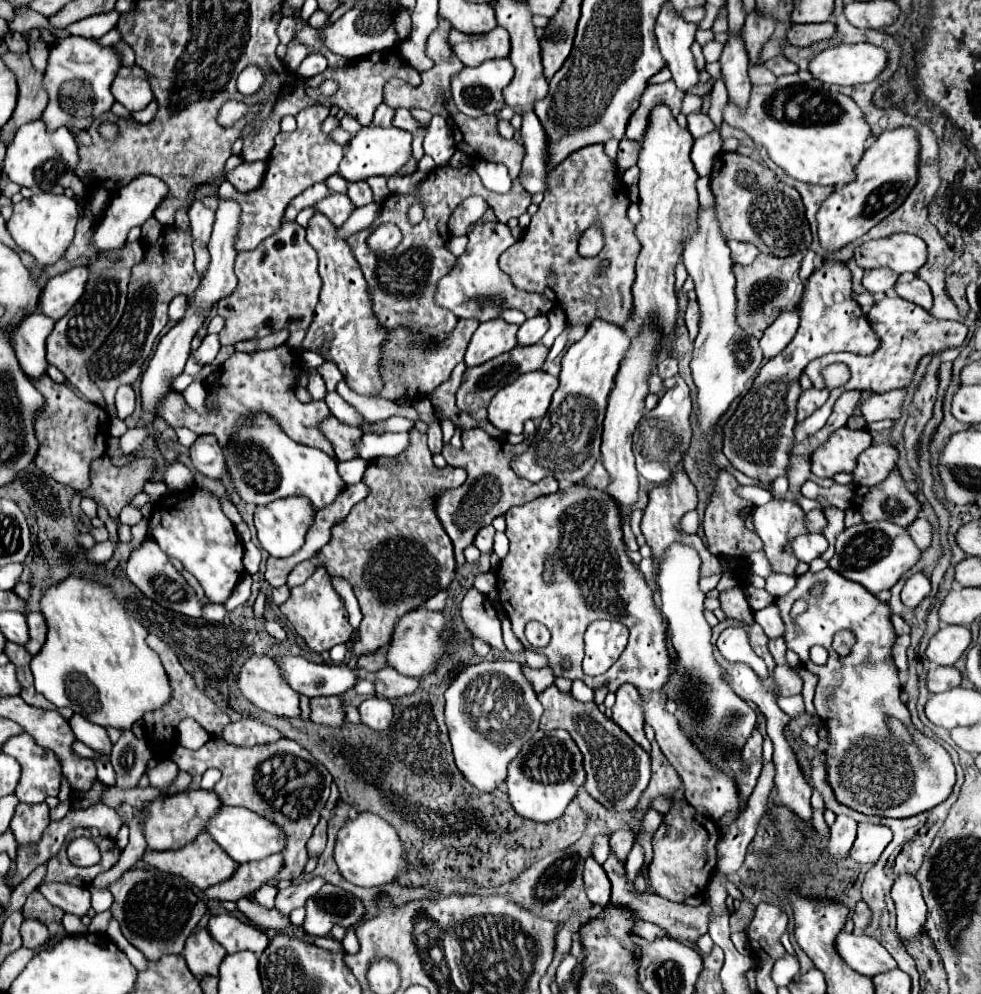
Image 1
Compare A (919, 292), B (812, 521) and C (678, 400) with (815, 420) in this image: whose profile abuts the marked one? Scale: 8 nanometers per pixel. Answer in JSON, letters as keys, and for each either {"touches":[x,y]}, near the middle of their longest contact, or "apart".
{"A":{"touches":[910,301]},"B":"apart","C":"apart"}

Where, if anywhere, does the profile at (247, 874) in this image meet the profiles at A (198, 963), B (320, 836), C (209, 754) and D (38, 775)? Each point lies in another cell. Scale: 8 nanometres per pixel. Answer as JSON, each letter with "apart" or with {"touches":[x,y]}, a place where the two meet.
{"A":"apart","B":"apart","C":{"touches":[280,869]},"D":"apart"}

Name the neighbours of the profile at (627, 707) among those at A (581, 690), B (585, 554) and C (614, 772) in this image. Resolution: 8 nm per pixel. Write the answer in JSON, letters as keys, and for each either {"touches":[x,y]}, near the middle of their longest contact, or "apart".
{"A":"apart","B":{"touches":[629,683]},"C":{"touches":[629,735]}}

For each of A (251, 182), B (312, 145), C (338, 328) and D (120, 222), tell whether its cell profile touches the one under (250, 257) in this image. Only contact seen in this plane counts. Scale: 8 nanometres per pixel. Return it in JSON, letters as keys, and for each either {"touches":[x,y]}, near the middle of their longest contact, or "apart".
{"A":"apart","B":{"touches":[262,239]},"C":{"touches":[318,274]},"D":"apart"}

